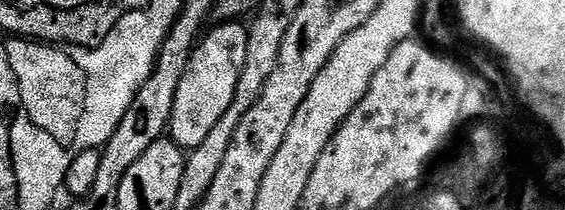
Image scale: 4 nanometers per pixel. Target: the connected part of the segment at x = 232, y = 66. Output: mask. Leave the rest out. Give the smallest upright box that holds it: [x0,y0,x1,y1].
[169,20,247,152]

